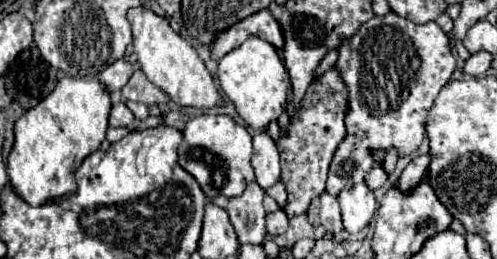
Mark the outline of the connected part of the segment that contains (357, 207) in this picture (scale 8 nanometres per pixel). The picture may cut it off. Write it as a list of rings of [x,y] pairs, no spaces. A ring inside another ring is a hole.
[[[365,182],[345,188],[337,198],[341,204],[341,218],[347,232],[359,232],[371,222],[377,202],[375,194],[367,188]]]

